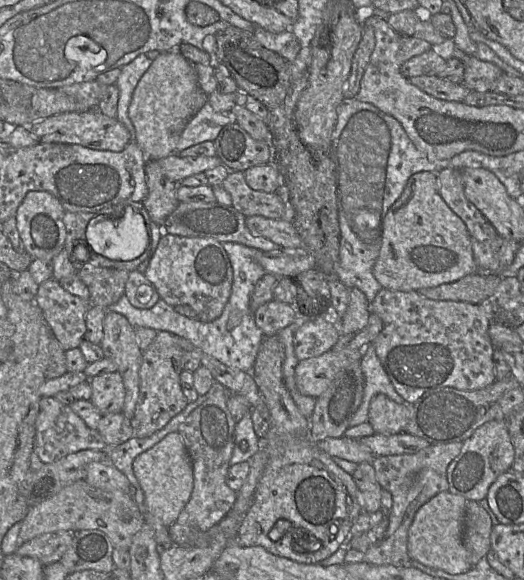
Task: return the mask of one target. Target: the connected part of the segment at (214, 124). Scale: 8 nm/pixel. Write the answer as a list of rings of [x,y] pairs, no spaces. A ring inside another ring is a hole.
[[[207,102],[188,122],[174,154],[204,141],[213,142],[224,126],[234,122],[235,116],[231,112],[216,112]]]

